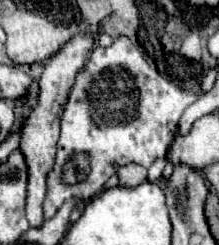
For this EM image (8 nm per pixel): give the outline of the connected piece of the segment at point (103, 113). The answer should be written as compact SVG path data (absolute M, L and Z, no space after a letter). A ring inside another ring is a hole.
M119 36L109 48L93 48L91 58L75 78L61 114L55 164L47 177L44 218L53 218L69 198L77 198L79 204L89 202L101 186L117 174L117 168L125 164L133 162L149 168L155 160L165 158L177 134L177 124L183 110L197 98L199 94L181 90L161 78L127 36ZM79 152L89 156L91 172L83 182L67 184L63 180L63 166L73 154Z

